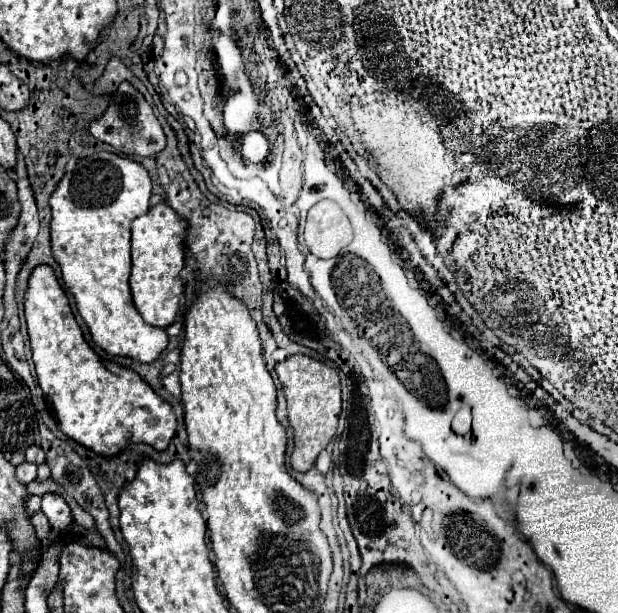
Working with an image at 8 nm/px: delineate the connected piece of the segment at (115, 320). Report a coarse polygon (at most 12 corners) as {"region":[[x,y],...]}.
{"region":[[85,158],[51,194],[51,250],[93,342],[153,362],[129,292],[135,160]]}

